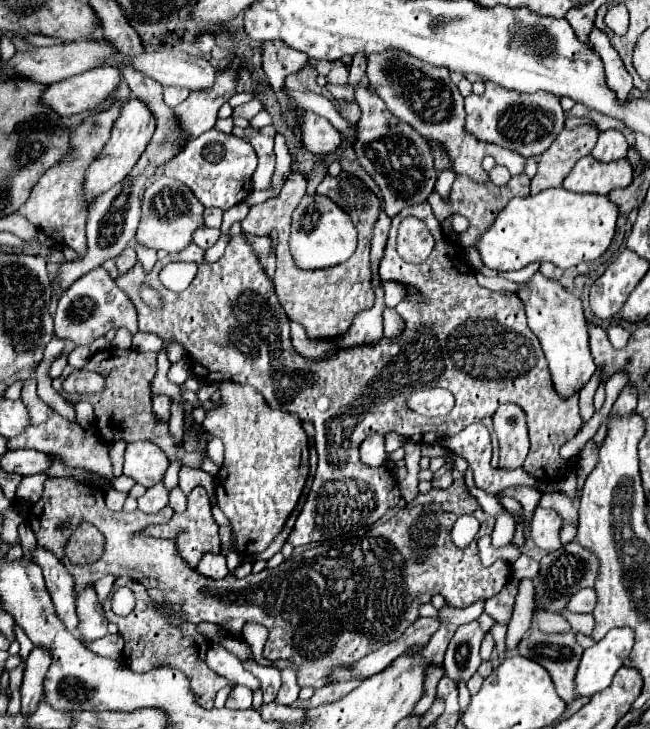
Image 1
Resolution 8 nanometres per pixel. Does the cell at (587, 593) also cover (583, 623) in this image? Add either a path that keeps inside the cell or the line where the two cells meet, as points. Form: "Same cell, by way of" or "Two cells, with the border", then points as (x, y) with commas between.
Two cells, with the border (566, 609), (569, 609), (571, 612), (576, 613), (592, 613)

